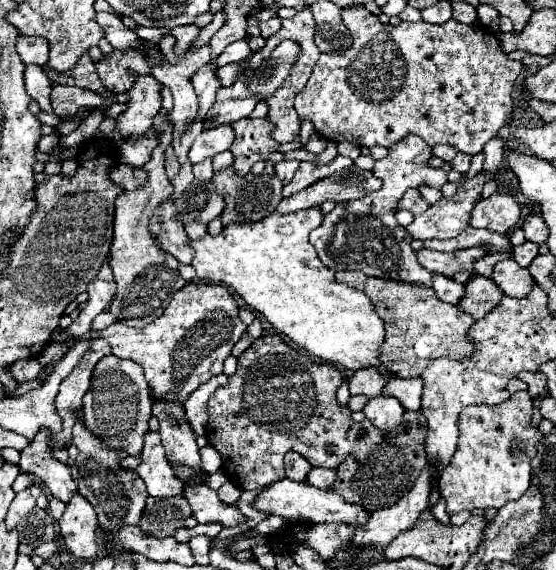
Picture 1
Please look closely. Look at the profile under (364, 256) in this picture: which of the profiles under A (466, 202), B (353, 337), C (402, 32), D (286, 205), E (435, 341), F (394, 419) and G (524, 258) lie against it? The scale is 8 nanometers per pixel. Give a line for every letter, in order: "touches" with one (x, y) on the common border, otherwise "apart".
A: touches (409, 233)
B: touches (315, 248)
C: touches (415, 135)
D: touches (368, 193)
E: touches (384, 277)
F: apart
G: apart

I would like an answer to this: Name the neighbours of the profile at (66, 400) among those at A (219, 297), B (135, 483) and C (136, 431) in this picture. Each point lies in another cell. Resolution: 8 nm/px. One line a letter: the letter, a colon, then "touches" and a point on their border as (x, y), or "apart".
A: touches (107, 343)
B: touches (72, 433)
C: touches (90, 379)

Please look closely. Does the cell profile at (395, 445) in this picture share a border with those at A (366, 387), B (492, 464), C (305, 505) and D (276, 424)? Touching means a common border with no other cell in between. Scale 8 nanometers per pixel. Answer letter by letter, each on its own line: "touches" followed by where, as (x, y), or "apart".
A: apart
B: apart
C: touches (348, 501)
D: touches (350, 447)

